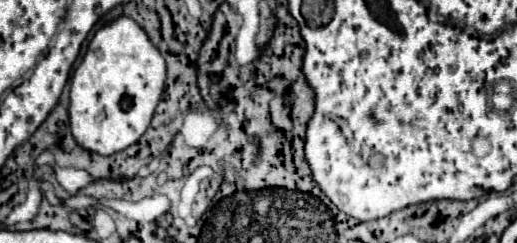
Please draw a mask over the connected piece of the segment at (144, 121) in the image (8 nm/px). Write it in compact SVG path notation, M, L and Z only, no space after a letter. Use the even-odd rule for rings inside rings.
M129 17L99 29L71 77L69 125L75 141L103 157L127 149L147 131L165 85L165 59Z

